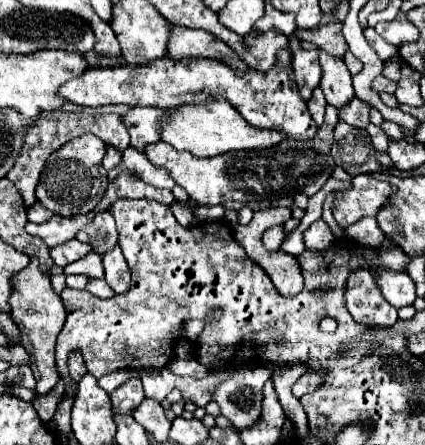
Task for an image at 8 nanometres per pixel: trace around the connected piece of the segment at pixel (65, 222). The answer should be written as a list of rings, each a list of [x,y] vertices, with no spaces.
[[[96,211],[88,213],[88,215],[76,215],[76,217],[60,217],[60,215],[52,215],[48,221],[40,223],[40,225],[34,225],[34,223],[28,223],[26,225],[26,231],[30,235],[38,235],[48,247],[56,245],[56,243],[64,243],[68,239],[74,237],[74,233],[78,229],[84,227],[84,223],[88,223],[92,217],[96,215]]]

